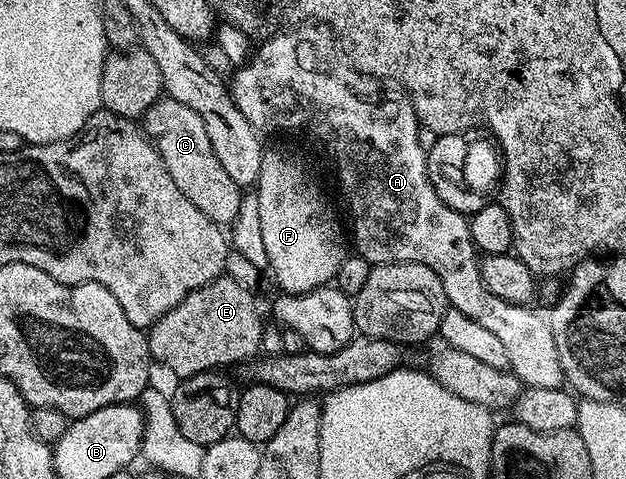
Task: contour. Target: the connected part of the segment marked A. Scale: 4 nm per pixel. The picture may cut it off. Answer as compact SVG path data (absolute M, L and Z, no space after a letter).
M279 31L270 39L264 40L263 45L254 50L253 56L248 60L247 64L240 65L234 70L233 76L229 81L229 90L232 99L236 103L236 107L241 111L242 115L249 123L258 131L264 129L304 129L311 137L316 137L321 144L327 148L327 153L331 156L331 161L335 164L335 177L339 180L339 193L343 196L343 201L347 204L347 217L351 220L351 229L349 225L349 237L355 240L354 252L360 257L364 257L370 265L392 265L398 261L412 261L413 263L421 263L425 267L429 267L437 275L437 279L441 279L441 287L445 287L445 295L447 296L448 306L457 311L461 311L461 315L469 315L469 319L481 323L481 327L493 331L493 335L497 335L504 346L505 351L509 355L510 370L519 376L524 386L532 389L558 389L564 384L563 368L557 359L557 343L553 343L553 331L551 330L551 322L546 316L538 317L534 313L534 308L526 305L514 305L505 299L501 299L497 295L493 295L485 287L485 283L479 274L480 258L477 256L475 244L471 241L471 223L464 214L453 211L453 207L449 207L445 203L441 203L441 199L437 195L437 191L433 191L433 183L429 183L429 175L427 174L427 149L425 145L419 142L419 133L421 134L421 126L415 117L414 109L407 107L398 109L395 105L378 105L375 101L366 101L363 97L358 97L337 74L331 73L331 69L327 66L327 60L331 57L331 45L319 33L287 33L288 31Z

